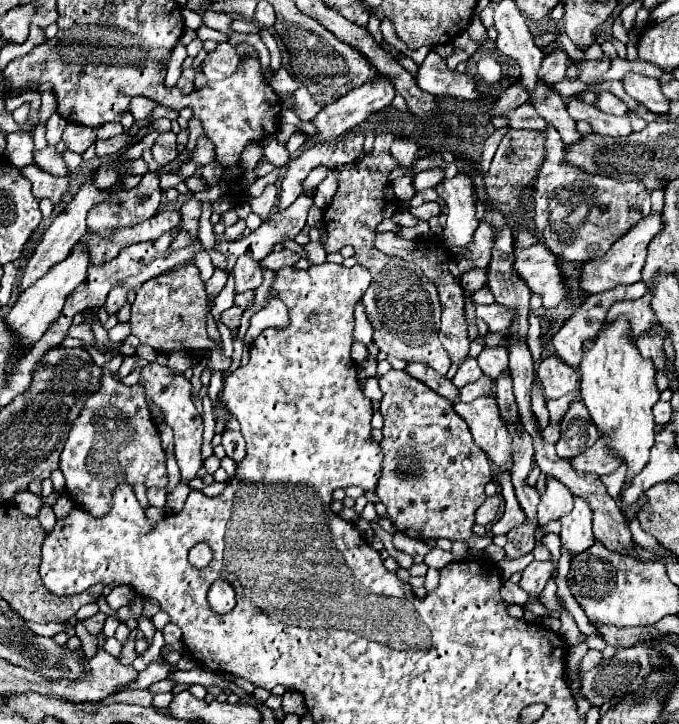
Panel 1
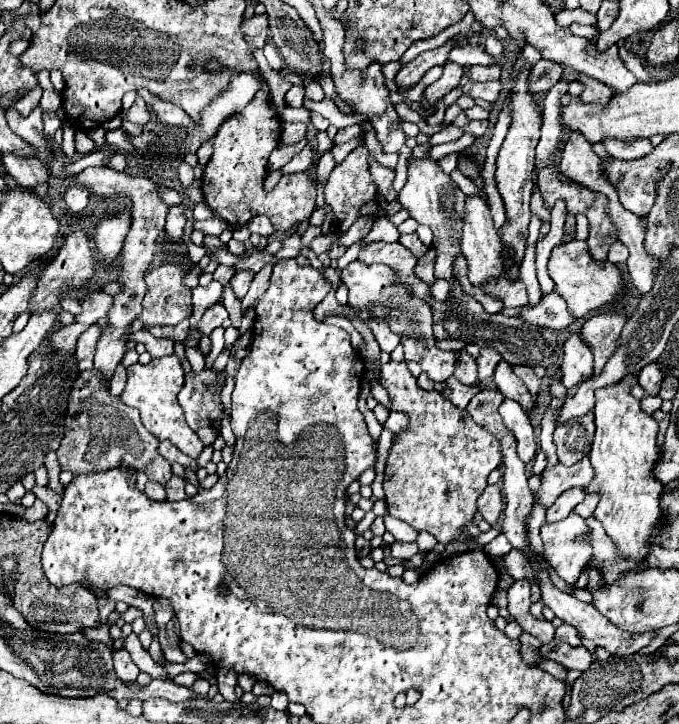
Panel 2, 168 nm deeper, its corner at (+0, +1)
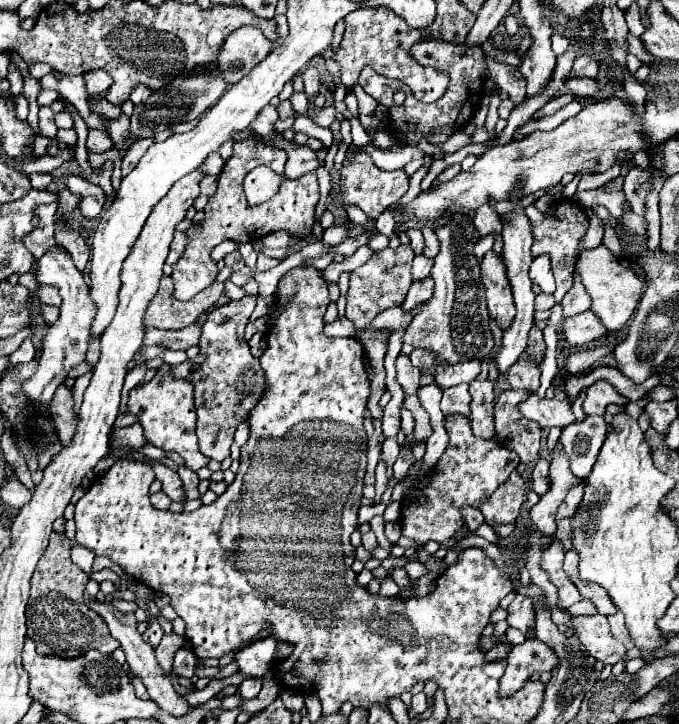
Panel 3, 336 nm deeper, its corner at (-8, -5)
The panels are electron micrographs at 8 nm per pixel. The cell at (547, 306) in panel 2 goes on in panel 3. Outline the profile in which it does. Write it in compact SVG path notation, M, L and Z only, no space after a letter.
M586 310L572 318L566 318L562 324L562 336L570 346L584 346L590 340L606 334L606 328L596 320L596 316Z

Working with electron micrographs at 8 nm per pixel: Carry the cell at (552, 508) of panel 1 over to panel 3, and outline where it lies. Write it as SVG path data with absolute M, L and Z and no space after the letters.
M582 486L572 488L572 492L568 492L568 496L564 498L564 502L560 504L560 508L558 508L558 512L556 512L556 520L572 518L572 516L580 510L582 496L584 496L584 488L582 488Z

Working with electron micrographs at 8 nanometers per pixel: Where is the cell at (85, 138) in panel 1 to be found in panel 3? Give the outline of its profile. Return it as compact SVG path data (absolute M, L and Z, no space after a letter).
M144 138L144 140L140 140L138 144L134 144L134 146L124 154L121 165L122 178L126 177L134 169L136 162L140 160L140 156L146 152L146 148L148 148L152 142L154 142L152 138Z

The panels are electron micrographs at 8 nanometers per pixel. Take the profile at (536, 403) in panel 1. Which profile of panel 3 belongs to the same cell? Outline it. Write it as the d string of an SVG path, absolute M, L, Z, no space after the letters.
M520 358L510 370L508 370L508 382L514 390L530 390L536 392L540 388L540 368L530 364L528 360Z

